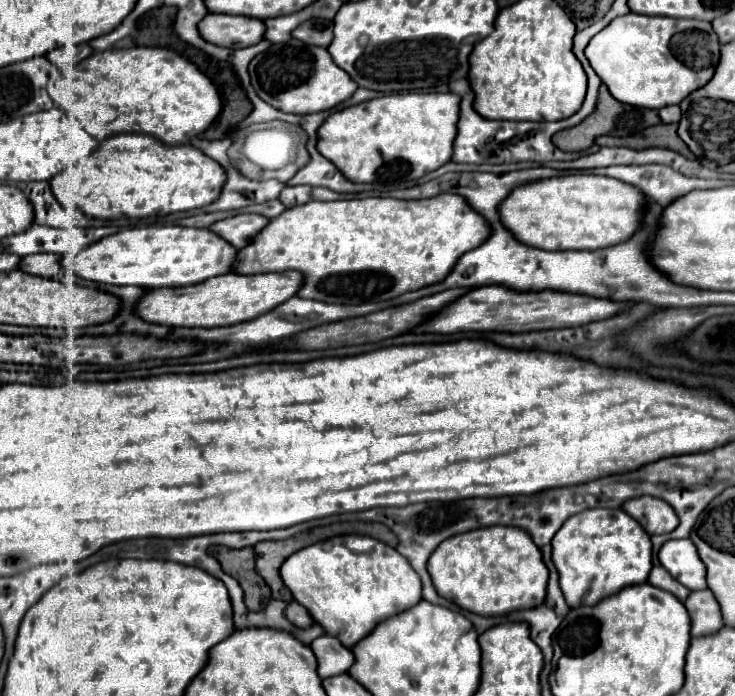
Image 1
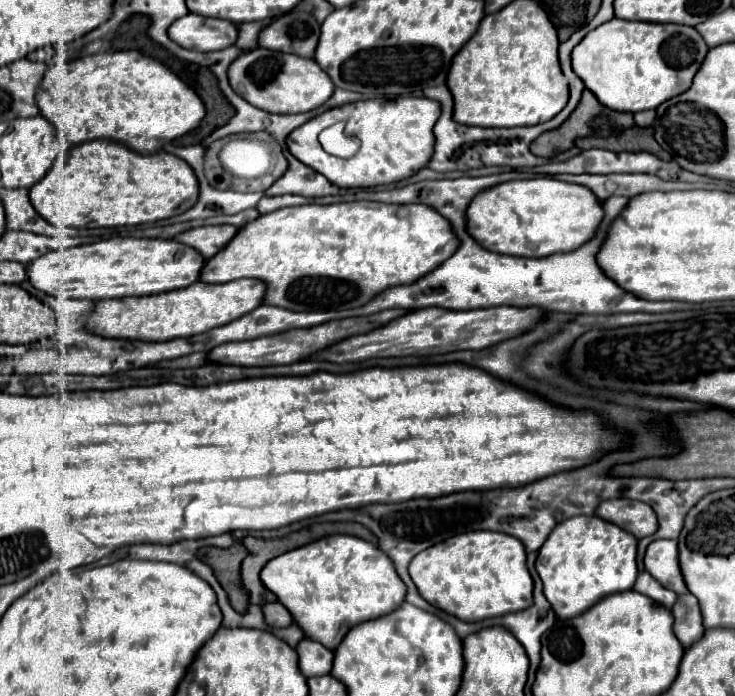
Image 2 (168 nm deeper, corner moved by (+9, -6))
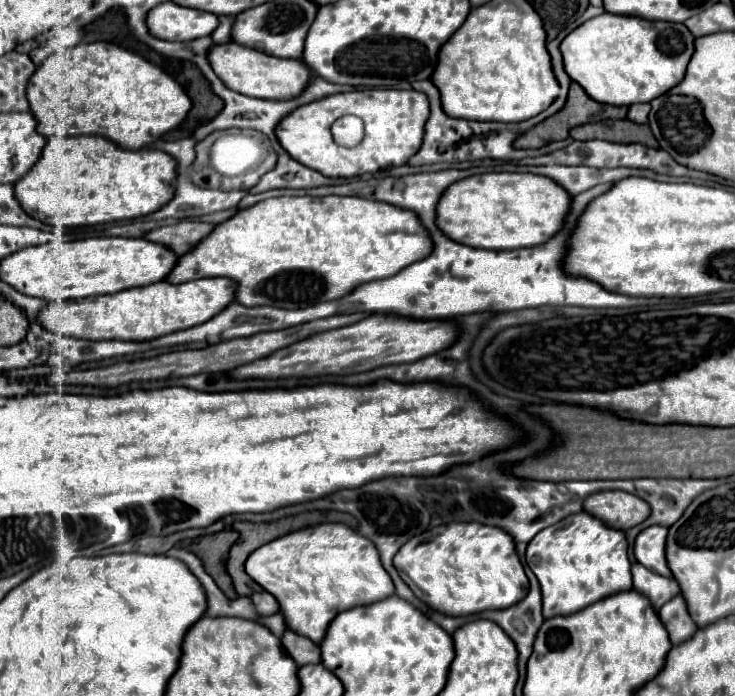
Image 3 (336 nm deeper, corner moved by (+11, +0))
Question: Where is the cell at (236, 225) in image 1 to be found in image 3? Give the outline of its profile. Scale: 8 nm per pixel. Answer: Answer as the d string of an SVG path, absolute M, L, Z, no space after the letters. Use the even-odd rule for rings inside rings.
M181 221L169 227L157 227L145 235L145 239L153 243L167 245L175 255L183 255L191 251L203 237L213 231L213 225L201 221Z

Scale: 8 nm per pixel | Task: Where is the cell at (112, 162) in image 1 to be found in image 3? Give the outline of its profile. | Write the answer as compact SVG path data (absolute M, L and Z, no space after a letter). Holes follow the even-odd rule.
M97 135L51 137L39 161L13 185L25 213L47 225L83 227L135 219L161 209L175 193L175 161L159 149L127 151Z

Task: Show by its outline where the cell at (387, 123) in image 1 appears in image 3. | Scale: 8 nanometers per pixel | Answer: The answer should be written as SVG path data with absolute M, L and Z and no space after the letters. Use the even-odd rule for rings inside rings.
M363 89L363 91L351 91L351 93L335 93L329 97L323 97L321 101L313 101L309 105L301 105L295 111L291 111L287 117L279 121L275 127L275 135L281 143L281 147L301 164L317 169L319 173L325 173L327 177L353 177L353 175L363 175L363 173L375 173L387 167L399 167L409 161L411 155L417 153L423 141L423 127L429 117L429 101L425 93L419 91L397 91L397 89ZM343 115L357 115L363 125L365 125L365 137L359 145L351 147L341 147L335 143L331 125L343 117Z

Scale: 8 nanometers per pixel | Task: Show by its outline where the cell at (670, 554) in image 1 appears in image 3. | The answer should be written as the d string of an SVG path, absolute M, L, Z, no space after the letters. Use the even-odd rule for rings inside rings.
M651 525L643 529L635 537L633 555L643 567L651 569L653 573L671 577L671 571L665 561L665 537L667 537L667 529L661 525Z

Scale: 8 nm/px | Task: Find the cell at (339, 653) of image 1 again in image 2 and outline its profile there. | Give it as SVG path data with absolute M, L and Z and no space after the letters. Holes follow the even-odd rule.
M301 639L295 651L299 655L299 669L305 677L319 677L331 673L333 653L325 649L321 643L311 639Z

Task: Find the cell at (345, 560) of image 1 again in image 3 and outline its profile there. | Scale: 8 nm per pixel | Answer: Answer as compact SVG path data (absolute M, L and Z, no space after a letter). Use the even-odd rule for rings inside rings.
M321 523L277 537L247 557L245 571L277 599L285 625L317 643L337 613L387 599L395 591L375 545L343 523Z

